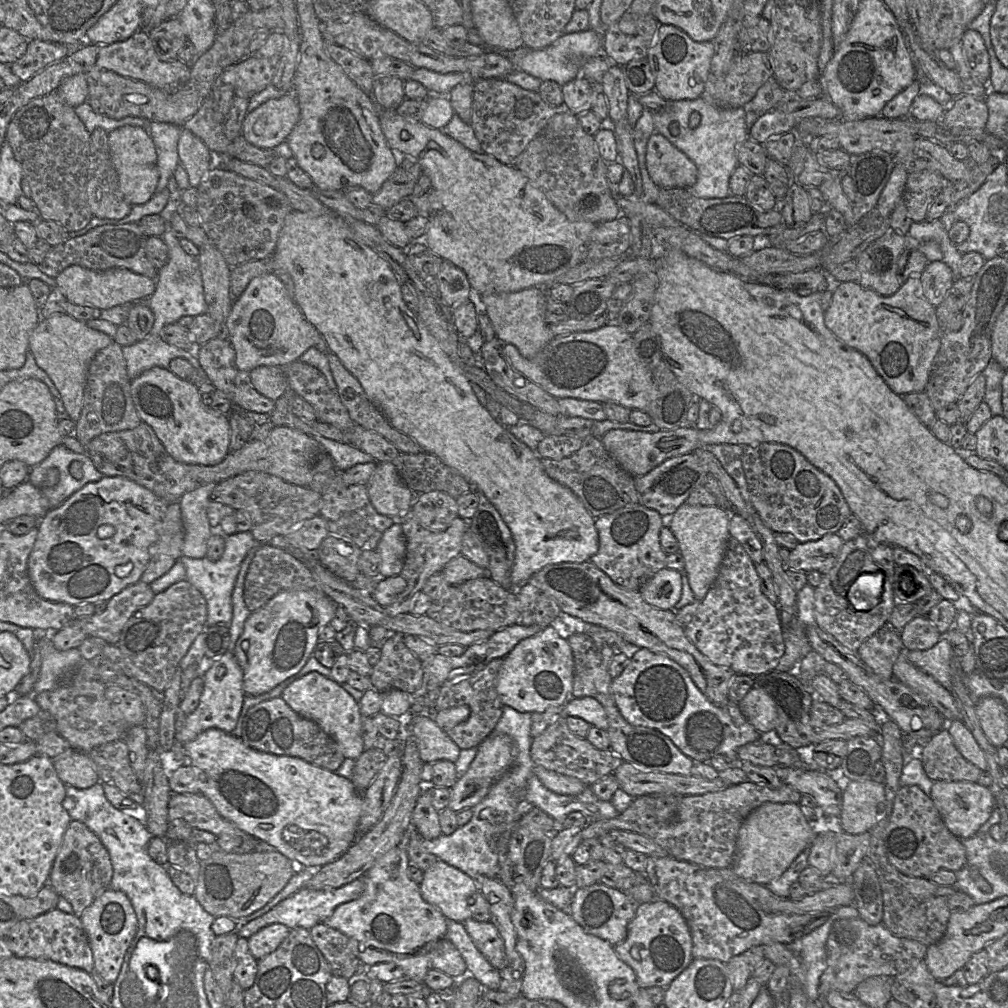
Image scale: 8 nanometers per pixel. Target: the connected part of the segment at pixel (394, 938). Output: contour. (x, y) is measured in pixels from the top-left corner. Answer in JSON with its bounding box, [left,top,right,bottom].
[323,845,448,982]

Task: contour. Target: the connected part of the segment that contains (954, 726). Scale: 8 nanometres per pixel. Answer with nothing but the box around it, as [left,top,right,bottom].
[946,721,987,771]

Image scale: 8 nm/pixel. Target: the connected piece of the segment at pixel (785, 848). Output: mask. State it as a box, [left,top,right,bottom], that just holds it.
[731,802,815,885]

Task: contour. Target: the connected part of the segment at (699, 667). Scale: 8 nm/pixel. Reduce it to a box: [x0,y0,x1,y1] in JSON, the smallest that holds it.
[529,561,735,705]

